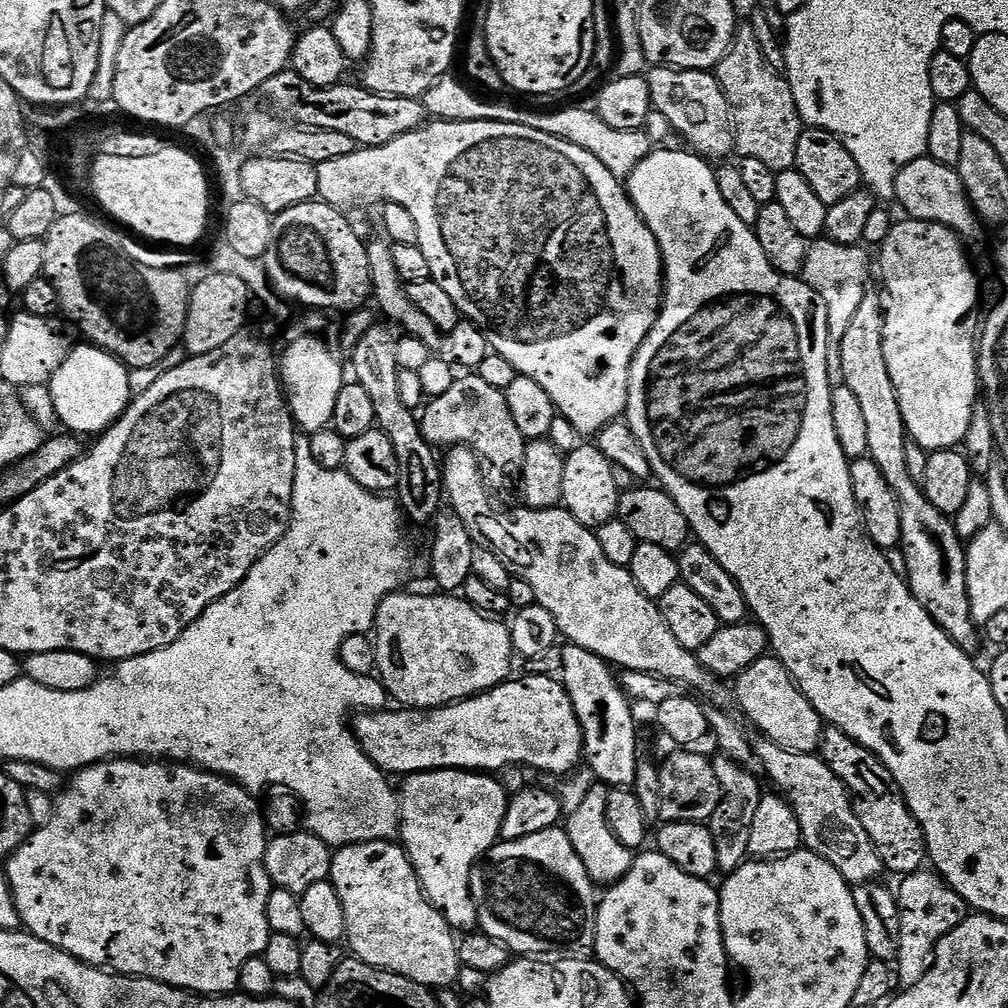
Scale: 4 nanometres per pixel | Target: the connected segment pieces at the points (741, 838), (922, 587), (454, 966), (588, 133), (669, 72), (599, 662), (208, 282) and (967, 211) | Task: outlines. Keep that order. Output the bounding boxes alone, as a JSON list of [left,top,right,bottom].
[[710,755,762,874],[840,310,982,653],[330,840,462,990],[422,74,654,178],[646,67,736,162],[558,643,642,789],[183,273,250,356],[894,158,982,241]]

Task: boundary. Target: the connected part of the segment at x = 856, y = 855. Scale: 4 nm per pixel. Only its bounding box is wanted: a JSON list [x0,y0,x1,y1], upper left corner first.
[752,735,885,886]

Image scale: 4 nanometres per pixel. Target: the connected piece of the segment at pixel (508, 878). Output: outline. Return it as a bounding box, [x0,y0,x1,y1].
[472,826,598,962]

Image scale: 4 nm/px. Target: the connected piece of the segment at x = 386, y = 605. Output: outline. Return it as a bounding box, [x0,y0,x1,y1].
[374,590,514,710]

